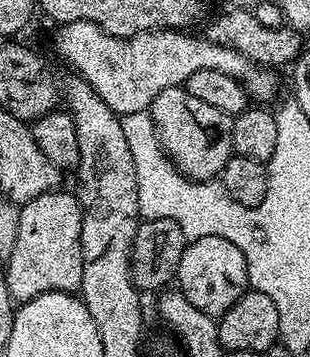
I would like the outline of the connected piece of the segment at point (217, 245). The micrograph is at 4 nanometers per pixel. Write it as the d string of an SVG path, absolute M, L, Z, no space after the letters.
M221 236L190 239L181 256L181 268L177 268L175 277L177 289L183 293L185 300L189 300L193 308L201 308L201 312L214 319L229 312L229 308L233 308L233 304L237 304L237 300L241 300L241 296L249 289L247 265L241 248Z

